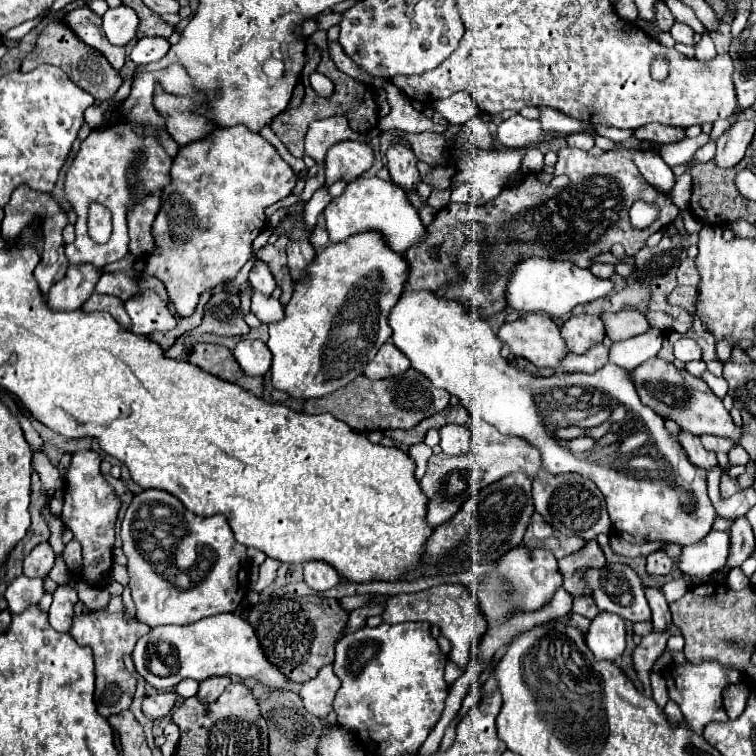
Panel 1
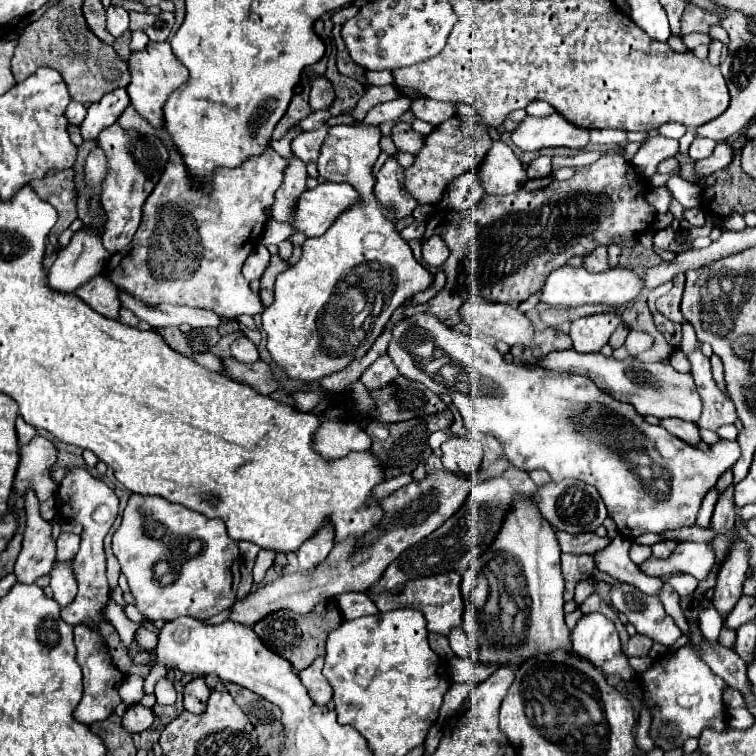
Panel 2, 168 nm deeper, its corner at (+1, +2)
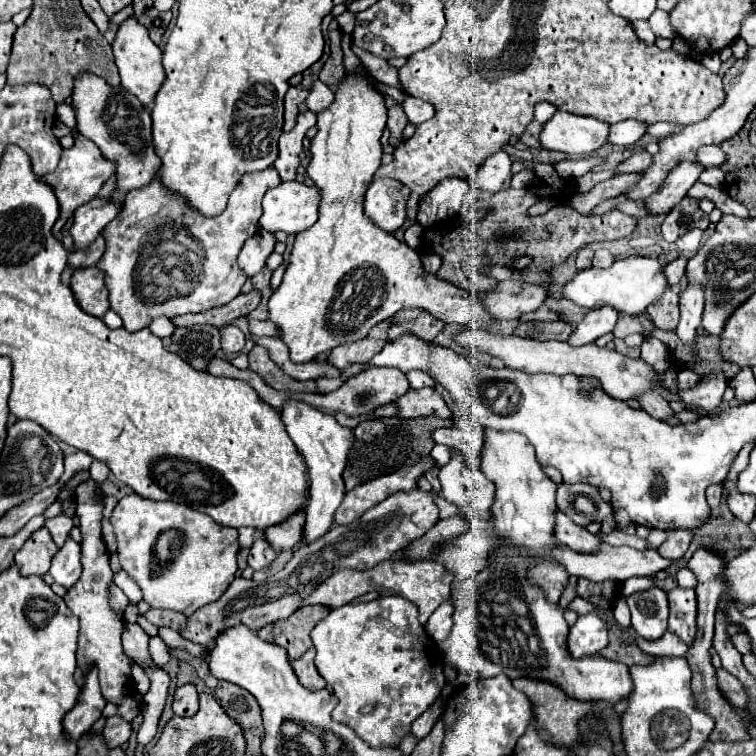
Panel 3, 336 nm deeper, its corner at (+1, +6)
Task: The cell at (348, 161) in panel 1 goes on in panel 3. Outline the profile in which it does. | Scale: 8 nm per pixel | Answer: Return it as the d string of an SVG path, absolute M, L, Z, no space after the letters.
M346 72L346 76L334 90L334 102L326 110L318 112L316 128L318 132L310 140L310 164L306 168L306 174L322 196L318 204L318 220L308 230L296 234L296 242L292 246L290 262L284 272L282 284L268 302L270 320L280 326L282 340L290 348L292 362L308 362L340 344L362 340L372 326L382 320L390 320L392 314L406 308L426 310L444 324L472 326L480 322L482 326L490 326L490 314L484 310L482 304L474 302L468 290L452 286L436 278L434 274L424 272L420 264L420 254L416 250L396 240L392 234L376 228L372 220L368 220L368 216L364 214L364 192L380 166L380 136L386 128L384 96L374 86L374 82L366 74Z

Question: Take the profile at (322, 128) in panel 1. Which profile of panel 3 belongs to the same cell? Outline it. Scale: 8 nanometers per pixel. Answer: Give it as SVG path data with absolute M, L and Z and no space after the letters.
M316 80L316 82L312 84L312 88L310 88L308 98L306 98L306 106L308 106L308 110L312 110L312 112L320 112L320 110L324 110L326 106L330 106L332 100L334 100L334 92L332 92L326 84L322 84L320 80Z

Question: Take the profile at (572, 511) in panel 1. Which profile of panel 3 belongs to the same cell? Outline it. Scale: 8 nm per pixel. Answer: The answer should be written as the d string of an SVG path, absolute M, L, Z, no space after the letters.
M562 482L558 486L556 504L558 510L562 510L570 520L574 520L580 526L602 522L612 514L612 506L600 498L596 488L584 482L578 484Z

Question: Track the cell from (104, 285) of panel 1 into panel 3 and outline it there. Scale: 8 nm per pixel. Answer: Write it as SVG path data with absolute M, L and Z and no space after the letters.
M250 320L250 330L256 336L270 336L270 338L278 336L278 326L272 320Z

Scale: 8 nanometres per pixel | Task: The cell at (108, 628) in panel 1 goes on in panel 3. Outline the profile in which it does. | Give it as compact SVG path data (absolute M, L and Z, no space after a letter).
M94 668L86 676L78 704L62 720L66 736L70 740L78 740L82 734L86 734L90 726L100 718L100 712L104 706L106 706L106 700L102 698L100 684L98 684L98 672Z

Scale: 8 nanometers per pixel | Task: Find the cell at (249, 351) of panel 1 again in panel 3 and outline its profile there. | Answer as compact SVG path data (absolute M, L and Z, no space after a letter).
M232 324L224 326L220 330L220 344L222 344L222 350L226 354L230 354L230 352L238 354L244 348L244 332Z

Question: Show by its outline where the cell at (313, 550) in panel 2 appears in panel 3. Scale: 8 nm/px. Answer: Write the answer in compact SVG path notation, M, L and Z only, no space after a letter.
M286 400L280 408L282 422L286 426L286 432L298 452L304 456L310 476L310 500L306 506L306 526L304 526L304 542L310 544L318 538L322 538L334 524L334 510L340 506L344 498L344 480L342 472L346 468L346 456L354 442L354 434L350 428L344 428L336 422L334 416L328 418L322 410L296 400Z

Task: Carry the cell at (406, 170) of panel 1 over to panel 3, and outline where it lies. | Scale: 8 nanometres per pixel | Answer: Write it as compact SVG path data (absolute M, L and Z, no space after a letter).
M396 180L372 182L364 194L366 216L384 232L396 232L406 220L410 189Z

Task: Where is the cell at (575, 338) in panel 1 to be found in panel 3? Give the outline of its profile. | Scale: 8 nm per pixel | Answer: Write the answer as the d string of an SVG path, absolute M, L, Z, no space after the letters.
M610 306L592 310L584 316L584 320L576 326L576 330L572 332L572 336L568 338L570 346L584 346L594 342L596 338L600 338L602 334L608 334L614 330L618 320L618 312Z

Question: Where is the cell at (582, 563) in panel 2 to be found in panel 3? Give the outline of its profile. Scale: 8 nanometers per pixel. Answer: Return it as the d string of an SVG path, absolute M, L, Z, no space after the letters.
M540 560L534 566L534 572L530 572L530 580L534 580L534 584L538 584L546 592L546 598L552 604L556 604L566 586L568 574L560 564L550 560Z

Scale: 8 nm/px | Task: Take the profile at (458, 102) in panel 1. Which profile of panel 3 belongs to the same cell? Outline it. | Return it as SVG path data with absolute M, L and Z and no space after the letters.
M408 96L402 106L404 106L404 112L406 112L410 124L422 124L434 116L434 106L430 106L424 100L418 100L418 98Z

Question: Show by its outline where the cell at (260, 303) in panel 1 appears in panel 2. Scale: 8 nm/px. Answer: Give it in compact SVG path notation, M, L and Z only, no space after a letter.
M170 146L170 158L164 174L144 204L142 224L134 234L132 250L126 260L120 260L118 270L106 272L108 278L146 304L168 302L176 306L206 308L226 318L234 318L238 314L262 314L266 306L262 304L260 296L250 290L250 284L246 284L240 270L248 254L258 246L266 224L264 210L272 206L274 194L282 186L286 166L288 162L278 152L274 152L272 146L266 146L266 152L262 156L250 156L250 160L242 162L238 168L216 168L210 190L200 190L194 180L190 180L190 174L186 172L186 164L182 164L182 156L178 156L178 150Z

